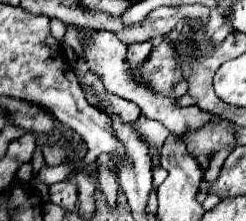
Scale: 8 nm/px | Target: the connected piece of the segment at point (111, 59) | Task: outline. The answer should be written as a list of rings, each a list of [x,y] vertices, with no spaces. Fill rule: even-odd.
[[[84,31],[84,33],[86,33],[84,39],[86,39],[88,45],[84,49],[82,59],[86,61],[88,71],[94,73],[98,79],[102,79],[108,93],[136,103],[140,107],[142,115],[146,115],[148,119],[160,121],[174,135],[184,135],[184,133],[190,133],[190,131],[198,131],[214,119],[214,117],[210,117],[212,113],[202,111],[200,107],[180,107],[174,97],[162,95],[154,89],[150,89],[148,85],[144,85],[142,79],[136,75],[136,69],[126,63],[128,47],[122,41],[118,41],[118,37],[114,37],[112,33],[106,33],[106,31]]]

